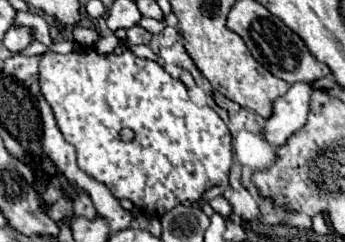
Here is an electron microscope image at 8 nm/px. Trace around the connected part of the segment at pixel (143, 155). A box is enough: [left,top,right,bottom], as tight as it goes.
[38,49,232,217]

